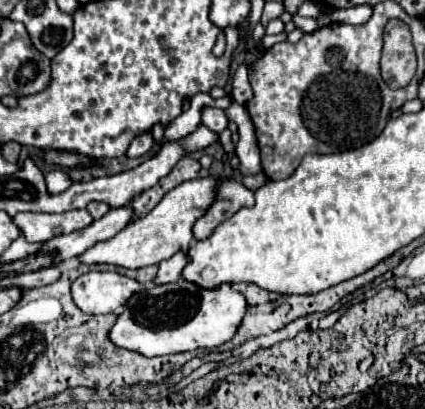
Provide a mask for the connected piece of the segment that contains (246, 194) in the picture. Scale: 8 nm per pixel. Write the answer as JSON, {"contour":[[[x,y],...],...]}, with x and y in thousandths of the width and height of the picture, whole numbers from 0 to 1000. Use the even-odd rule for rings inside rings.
{"contour":[[[525,438],[506,501],[496,501],[496,511],[454,550],[459,584],[478,589],[487,579],[496,579],[496,570],[511,550],[544,535],[544,526],[558,521],[562,511],[595,506],[595,501],[600,501],[600,477],[591,462],[581,462],[567,443]]]}

